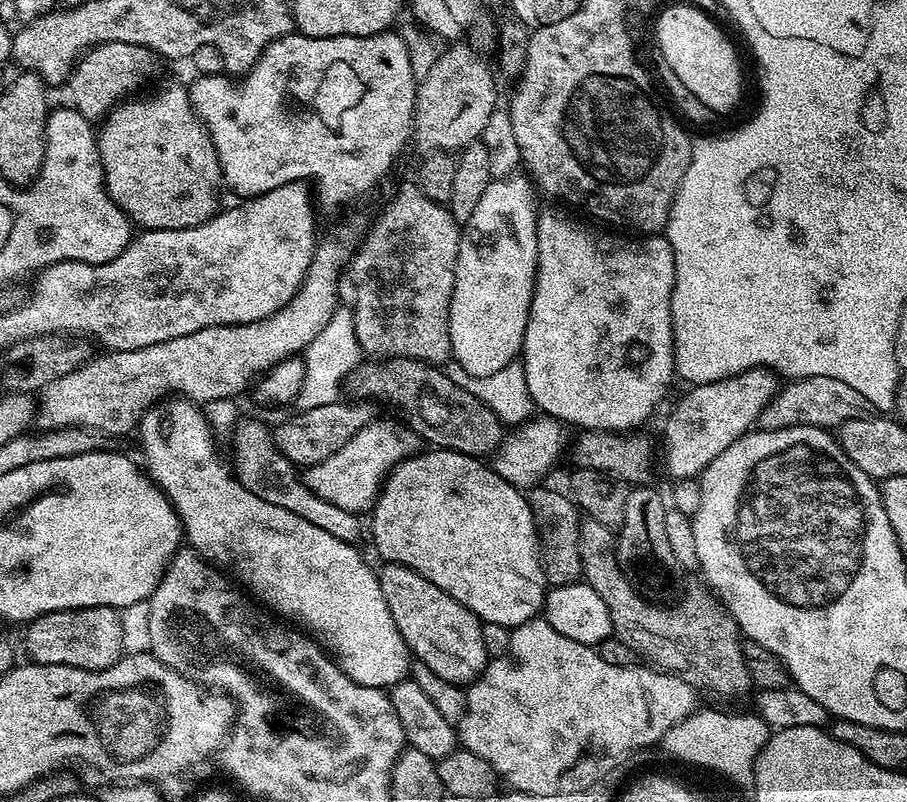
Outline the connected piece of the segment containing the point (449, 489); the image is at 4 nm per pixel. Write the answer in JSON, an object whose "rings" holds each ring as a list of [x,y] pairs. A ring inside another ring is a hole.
{"rings":[[[436,448],[435,450],[421,450],[416,455],[401,461],[388,473],[387,479],[375,504],[371,508],[372,518],[372,540],[380,551],[381,561],[401,564],[434,582],[438,590],[446,590],[454,602],[462,602],[466,610],[470,610],[483,623],[497,623],[509,629],[516,628],[528,620],[537,619],[544,610],[544,597],[546,595],[546,581],[544,579],[544,565],[540,563],[540,538],[536,534],[536,523],[534,514],[528,505],[527,495],[521,489],[515,488],[508,481],[504,481],[483,459],[475,456],[467,456],[461,452],[452,452],[448,448]]]}

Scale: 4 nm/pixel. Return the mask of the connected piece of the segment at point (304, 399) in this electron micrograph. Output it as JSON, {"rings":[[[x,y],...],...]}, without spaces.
{"rings":[[[337,305],[325,329],[318,334],[310,346],[304,351],[305,372],[303,386],[296,395],[295,407],[299,411],[313,409],[317,406],[330,405],[339,399],[340,386],[361,363],[362,353],[354,330],[351,305]]]}

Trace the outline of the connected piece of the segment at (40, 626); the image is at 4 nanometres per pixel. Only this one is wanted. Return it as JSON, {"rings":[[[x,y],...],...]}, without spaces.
{"rings":[[[106,606],[48,612],[27,625],[24,648],[38,664],[65,664],[97,672],[116,663],[124,652],[120,612]]]}

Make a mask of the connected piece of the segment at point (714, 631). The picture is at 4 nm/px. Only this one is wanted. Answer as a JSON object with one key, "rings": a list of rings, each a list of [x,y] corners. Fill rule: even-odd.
{"rings":[[[585,519],[580,526],[578,550],[582,558],[582,580],[599,594],[610,610],[610,622],[615,639],[626,642],[636,651],[641,661],[651,667],[668,672],[686,681],[697,693],[713,692],[716,696],[744,696],[753,687],[750,674],[747,672],[746,658],[743,656],[745,641],[742,639],[736,619],[728,613],[723,604],[707,587],[692,588],[673,608],[660,608],[659,603],[645,598],[637,592],[636,587],[624,577],[624,571],[616,560],[616,537],[613,529],[607,528],[597,520]]]}

